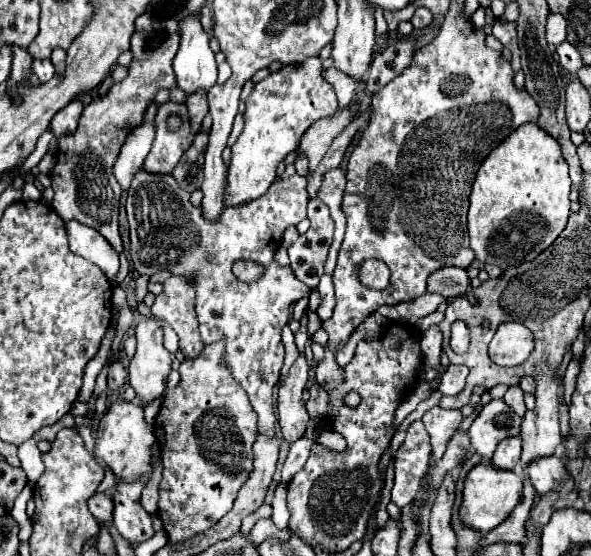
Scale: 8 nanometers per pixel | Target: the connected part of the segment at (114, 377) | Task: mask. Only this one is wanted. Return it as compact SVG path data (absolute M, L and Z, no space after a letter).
M116 360L108 368L108 390L114 392L114 390L122 388L124 382L126 382L126 368L124 368L124 364L120 360Z

